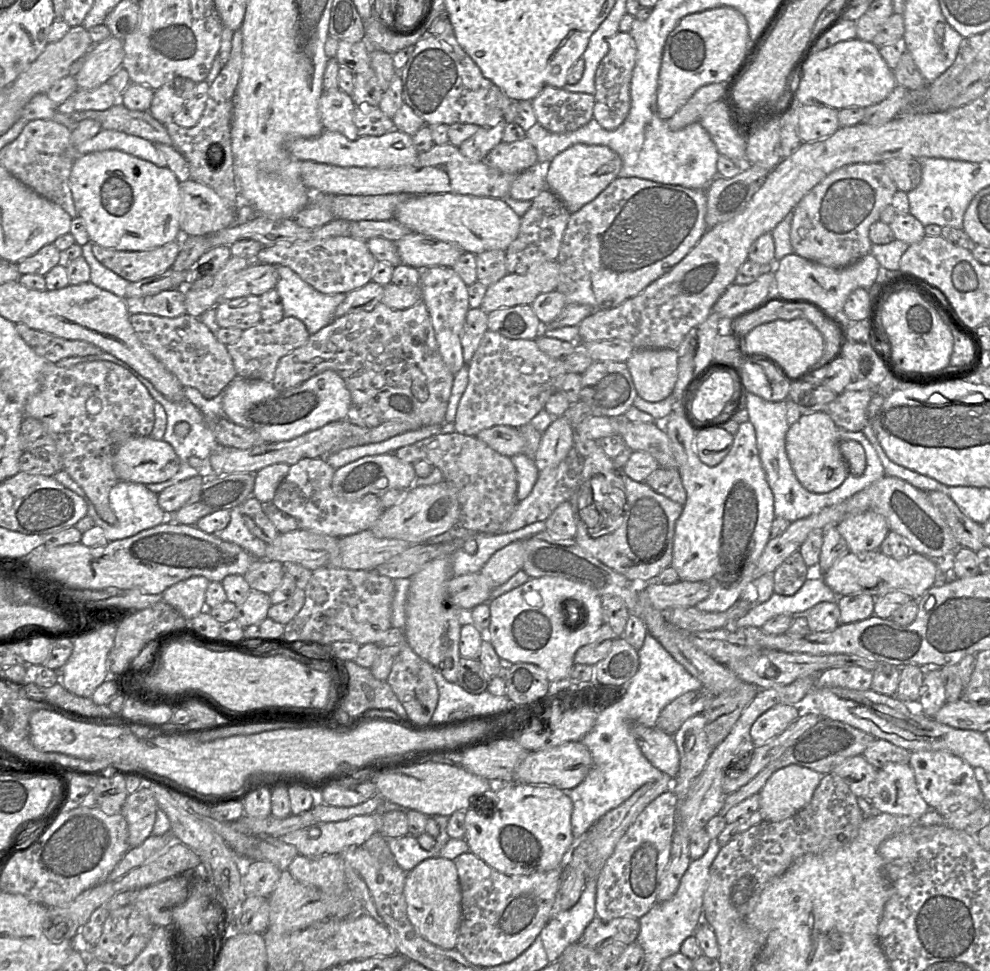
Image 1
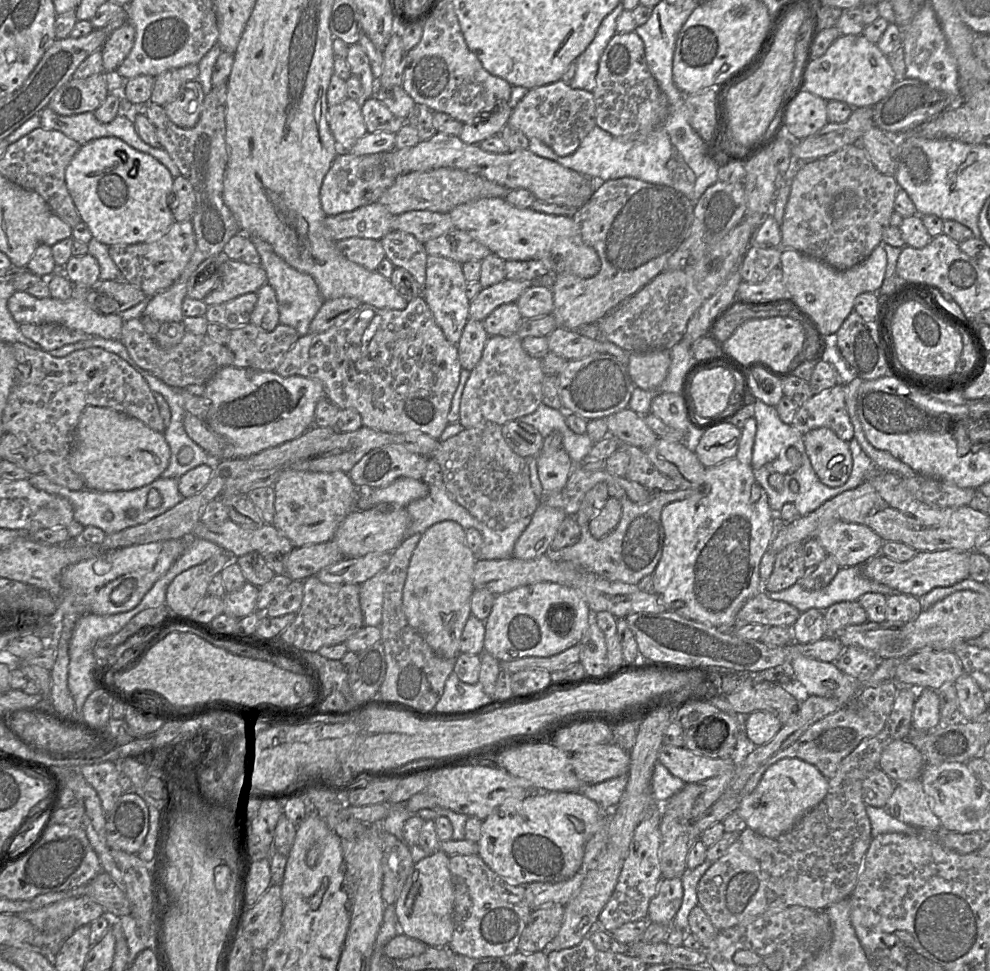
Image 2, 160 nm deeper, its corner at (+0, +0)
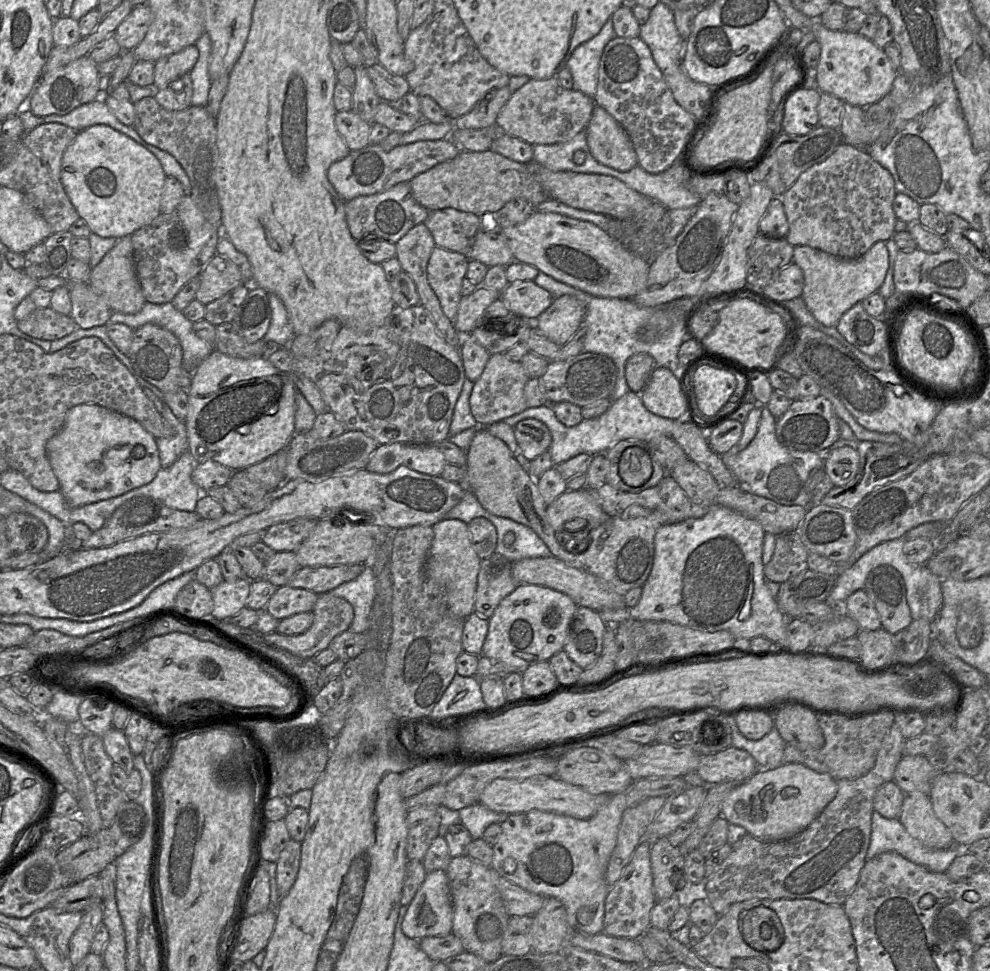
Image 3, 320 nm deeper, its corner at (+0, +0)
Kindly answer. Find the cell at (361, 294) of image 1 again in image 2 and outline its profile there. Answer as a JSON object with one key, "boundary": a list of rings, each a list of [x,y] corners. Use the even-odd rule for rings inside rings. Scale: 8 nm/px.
{"boundary":[[[341,297],[325,301],[309,326],[308,334],[317,334],[342,324],[360,306],[360,300],[353,297]]]}

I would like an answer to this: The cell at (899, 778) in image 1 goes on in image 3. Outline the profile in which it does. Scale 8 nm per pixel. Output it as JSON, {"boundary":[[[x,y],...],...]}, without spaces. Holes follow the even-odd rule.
{"boundary":[[[907,793],[898,819],[907,832],[926,847],[947,849],[954,844],[952,834],[936,816],[926,793]]]}

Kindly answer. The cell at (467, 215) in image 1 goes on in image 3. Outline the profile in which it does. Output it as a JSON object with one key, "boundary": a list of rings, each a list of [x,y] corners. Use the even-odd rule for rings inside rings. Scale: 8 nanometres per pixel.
{"boundary":[[[536,210],[525,222],[499,230],[510,246],[516,262],[534,266],[540,272],[590,295],[605,298],[632,299],[646,286],[650,260],[633,253],[594,223],[557,213]]]}

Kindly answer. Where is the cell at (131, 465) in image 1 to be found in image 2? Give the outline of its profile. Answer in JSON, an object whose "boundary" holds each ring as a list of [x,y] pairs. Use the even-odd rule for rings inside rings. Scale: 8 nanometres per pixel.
{"boundary":[[[87,406],[81,413],[69,456],[71,469],[92,491],[127,491],[146,486],[166,470],[170,447],[161,432],[114,409]]]}

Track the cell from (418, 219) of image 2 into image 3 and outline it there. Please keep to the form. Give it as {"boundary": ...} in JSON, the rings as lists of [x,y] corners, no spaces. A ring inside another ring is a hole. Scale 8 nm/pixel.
{"boundary":[[[444,208],[430,211],[428,217],[423,222],[429,229],[435,246],[448,251],[457,252],[468,257],[476,236],[483,231],[484,227],[493,226],[495,217],[481,218],[469,212],[462,212],[454,208]]]}

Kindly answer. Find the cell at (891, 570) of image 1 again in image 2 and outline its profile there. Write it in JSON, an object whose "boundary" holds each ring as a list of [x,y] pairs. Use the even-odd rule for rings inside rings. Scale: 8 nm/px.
{"boundary":[[[957,550],[920,551],[907,562],[897,562],[878,554],[860,566],[866,578],[884,584],[895,592],[921,597],[936,587],[952,586],[969,578],[969,557],[970,552]]]}

